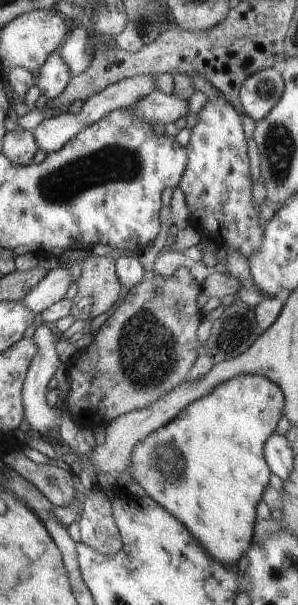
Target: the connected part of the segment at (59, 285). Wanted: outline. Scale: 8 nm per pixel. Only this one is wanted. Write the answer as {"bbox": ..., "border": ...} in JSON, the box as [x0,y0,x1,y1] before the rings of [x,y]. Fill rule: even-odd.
{"bbox":[21,267,72,314],"border":[[[58,267],[47,272],[44,279],[24,295],[21,303],[34,314],[42,313],[64,298],[64,293],[68,291],[70,285],[72,285],[70,267]]]}

